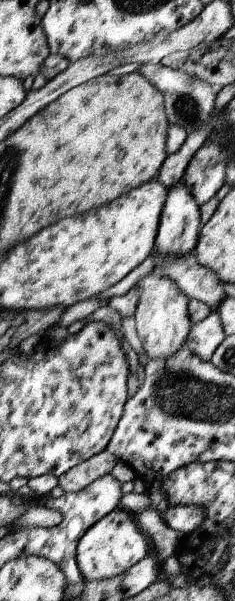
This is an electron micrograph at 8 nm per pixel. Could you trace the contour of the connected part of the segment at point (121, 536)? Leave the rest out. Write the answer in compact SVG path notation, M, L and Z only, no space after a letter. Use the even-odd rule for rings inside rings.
M117 507L92 525L92 529L88 529L88 537L80 541L79 570L83 574L84 581L100 581L116 577L149 555L148 541L144 539L138 526L128 511L122 511L122 507Z

